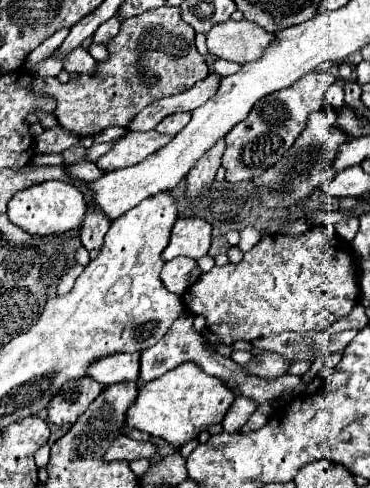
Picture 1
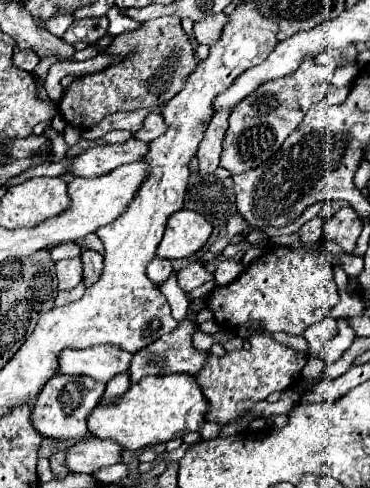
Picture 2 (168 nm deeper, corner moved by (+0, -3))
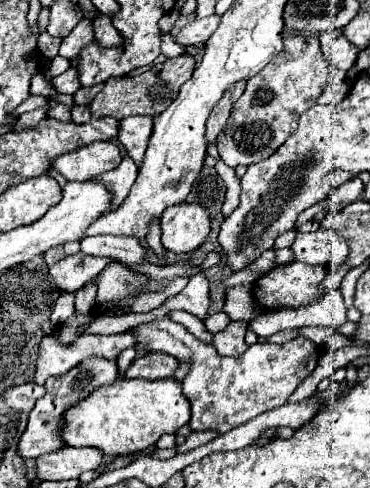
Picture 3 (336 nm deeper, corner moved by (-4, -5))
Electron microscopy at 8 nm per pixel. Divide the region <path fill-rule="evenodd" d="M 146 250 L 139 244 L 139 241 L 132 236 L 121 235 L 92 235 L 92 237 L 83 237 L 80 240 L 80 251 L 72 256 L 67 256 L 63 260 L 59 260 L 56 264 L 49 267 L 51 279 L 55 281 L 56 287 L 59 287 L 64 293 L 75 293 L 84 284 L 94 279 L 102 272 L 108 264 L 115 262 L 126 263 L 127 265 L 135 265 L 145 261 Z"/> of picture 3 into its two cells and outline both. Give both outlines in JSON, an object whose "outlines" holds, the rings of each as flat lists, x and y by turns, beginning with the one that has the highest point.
{"outlines":[[[107,234,83,237,80,251,91,256,111,257,127,265,143,263,146,259,146,250,132,236]],[[79,251,49,267,49,274,61,291,75,293,92,281,108,264,115,262,121,263,111,257,91,256]]]}

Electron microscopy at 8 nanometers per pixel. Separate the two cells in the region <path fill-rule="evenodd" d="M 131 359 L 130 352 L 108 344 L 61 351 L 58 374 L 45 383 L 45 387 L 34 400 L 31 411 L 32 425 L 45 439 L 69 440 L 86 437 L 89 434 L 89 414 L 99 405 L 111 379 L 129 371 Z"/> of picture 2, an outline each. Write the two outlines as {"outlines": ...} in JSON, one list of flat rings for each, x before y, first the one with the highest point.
{"outlines":[[[112,345,72,350,68,348,59,355,59,375,88,376,107,385,116,375,128,372,132,355]],[[56,374,45,383,43,390,34,400,31,421,37,431,46,439,69,440,84,438,88,435,87,418,91,411,99,405,106,385,96,382,88,376,59,375]]]}

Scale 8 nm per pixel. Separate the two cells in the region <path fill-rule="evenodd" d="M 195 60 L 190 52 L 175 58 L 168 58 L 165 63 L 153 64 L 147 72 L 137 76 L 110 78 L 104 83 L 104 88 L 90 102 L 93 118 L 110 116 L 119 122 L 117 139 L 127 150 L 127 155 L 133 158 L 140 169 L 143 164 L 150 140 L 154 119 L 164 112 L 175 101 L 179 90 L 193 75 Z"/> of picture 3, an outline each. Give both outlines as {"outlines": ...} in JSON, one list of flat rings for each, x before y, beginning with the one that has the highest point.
{"outlines":[[[190,52,175,58,168,58,165,63,153,64,147,72,137,76,110,78,104,88,90,102,93,118,110,116,117,121,129,116,151,116,155,119,175,101,179,90,193,75,195,60]],[[129,116,119,120,117,139,140,169,150,140,154,119,151,116]]]}

